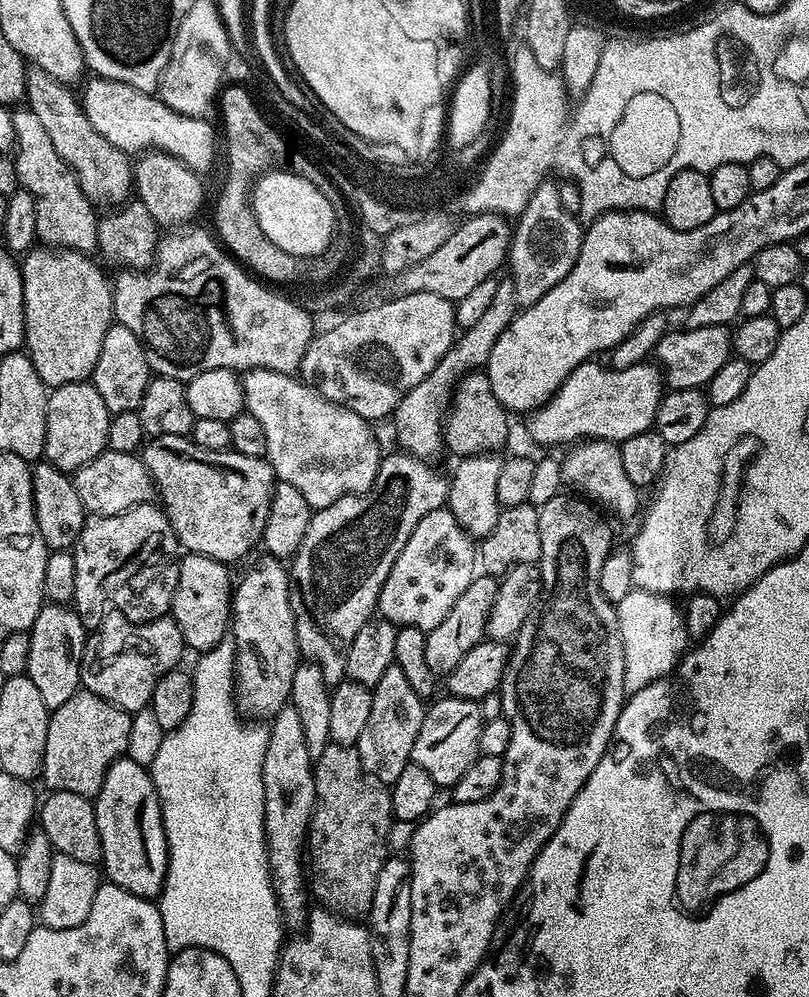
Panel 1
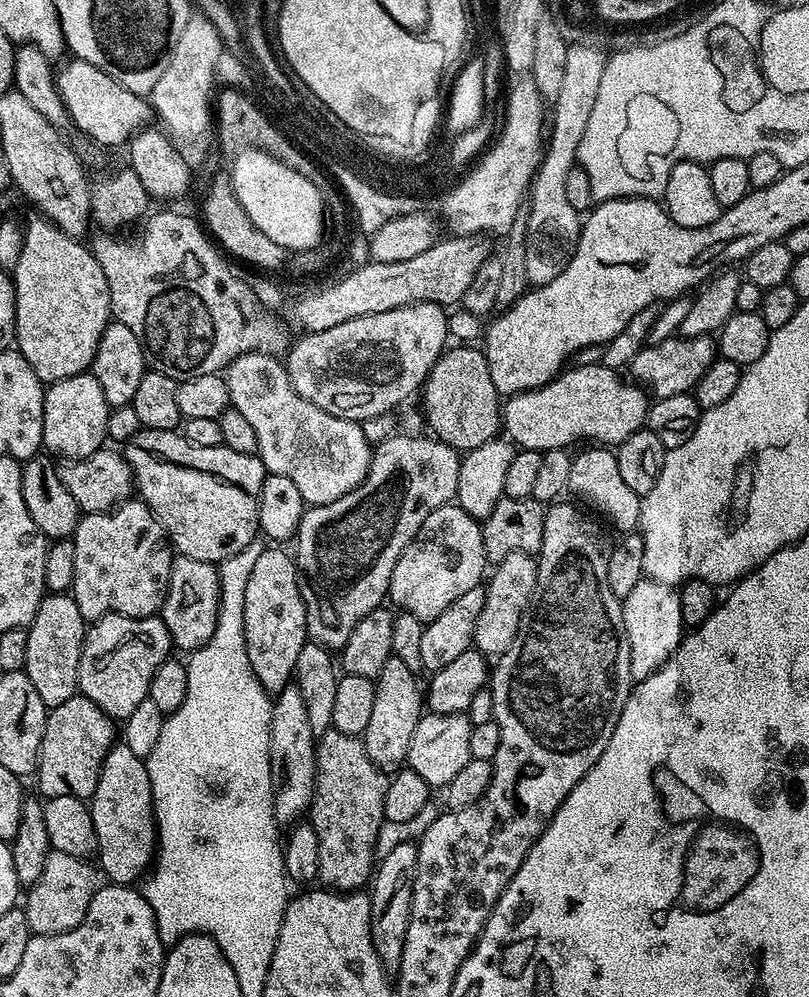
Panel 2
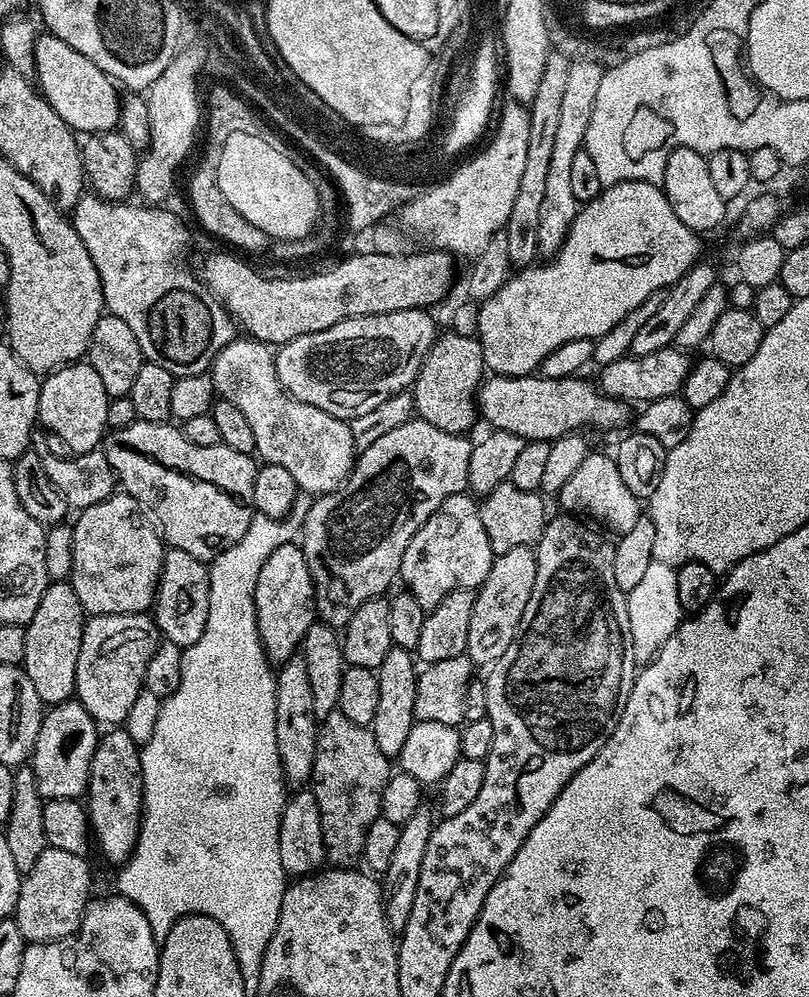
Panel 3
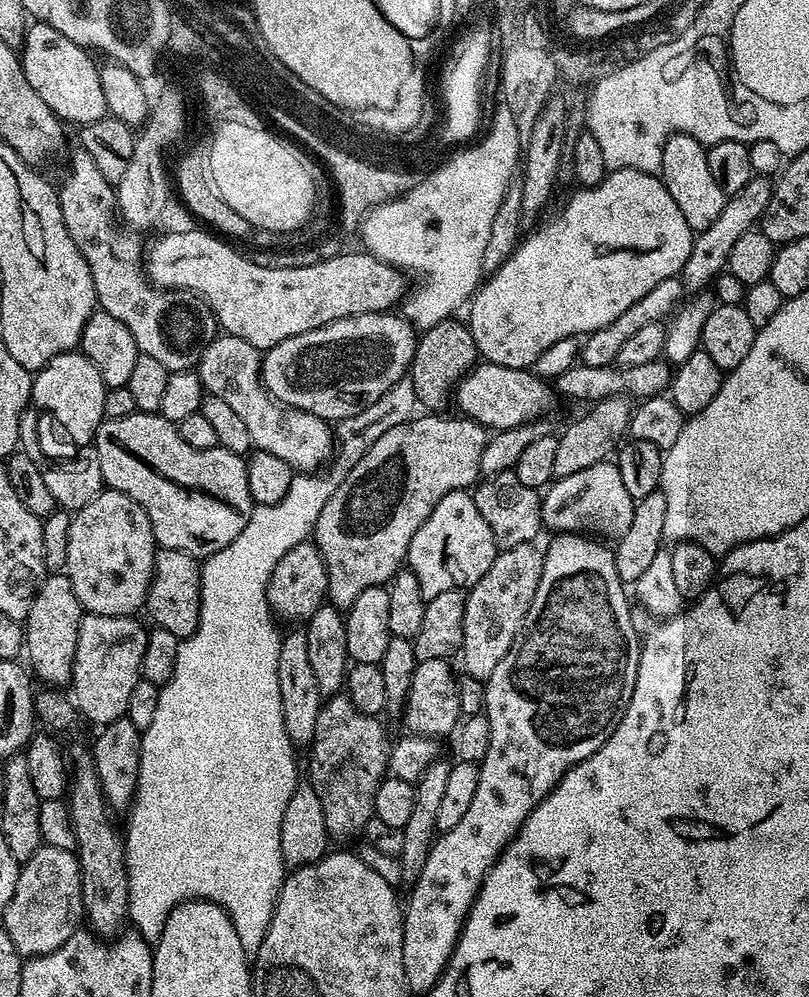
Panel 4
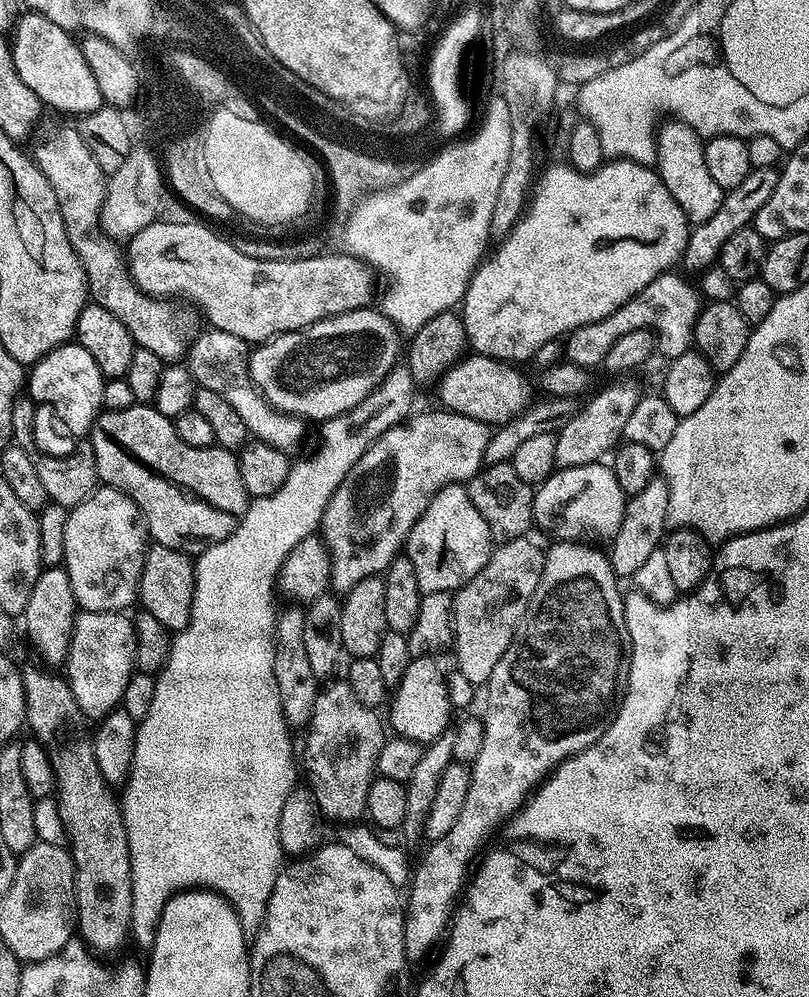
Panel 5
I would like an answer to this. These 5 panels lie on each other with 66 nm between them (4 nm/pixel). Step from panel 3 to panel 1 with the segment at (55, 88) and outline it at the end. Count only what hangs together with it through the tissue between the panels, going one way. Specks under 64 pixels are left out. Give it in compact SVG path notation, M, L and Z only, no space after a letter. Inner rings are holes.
M96 76L84 88L82 95L82 105L86 118L90 120L90 126L106 138L114 146L118 146L129 154L140 154L145 150L155 150L165 152L174 158L181 160L187 168L194 169L201 174L207 173L206 170L216 160L216 140L218 144L218 132L207 124L207 119L199 116L183 116L161 102L159 95L143 92L134 86L126 86L126 82L108 80L104 76Z

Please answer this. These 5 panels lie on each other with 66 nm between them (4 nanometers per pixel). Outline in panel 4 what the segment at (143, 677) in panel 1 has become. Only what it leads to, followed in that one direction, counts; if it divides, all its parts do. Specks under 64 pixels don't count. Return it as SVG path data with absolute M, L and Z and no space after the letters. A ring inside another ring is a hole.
M86 614L78 630L78 650L74 650L74 670L70 685L71 695L78 709L79 715L88 720L93 720L96 726L103 726L121 719L127 713L130 694L134 686L142 679L140 667L142 654L146 654L148 634L145 625L136 621L135 615L131 616L94 616Z

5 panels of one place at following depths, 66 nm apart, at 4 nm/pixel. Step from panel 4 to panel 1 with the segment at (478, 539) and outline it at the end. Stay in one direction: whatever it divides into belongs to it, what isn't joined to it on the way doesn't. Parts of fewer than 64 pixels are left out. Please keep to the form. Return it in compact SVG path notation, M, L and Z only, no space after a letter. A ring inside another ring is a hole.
M446 506L430 510L430 514L426 514L426 518L418 522L418 526L414 526L390 574L386 574L386 582L380 591L379 615L394 625L420 628L426 634L431 628L438 626L438 622L442 622L446 614L450 614L454 602L458 602L458 598L462 598L464 591L472 585L477 568L477 545L473 537L469 536L468 531L458 522L458 518L454 518L454 514Z

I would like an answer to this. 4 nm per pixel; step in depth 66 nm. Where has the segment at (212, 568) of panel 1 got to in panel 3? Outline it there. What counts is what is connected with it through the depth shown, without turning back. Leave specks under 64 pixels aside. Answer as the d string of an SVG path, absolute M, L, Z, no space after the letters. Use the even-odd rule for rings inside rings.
M168 548L164 553L160 582L156 586L154 619L156 628L164 640L178 645L180 649L194 646L206 630L206 614L210 614L210 574L209 565L203 560L186 554L186 550Z

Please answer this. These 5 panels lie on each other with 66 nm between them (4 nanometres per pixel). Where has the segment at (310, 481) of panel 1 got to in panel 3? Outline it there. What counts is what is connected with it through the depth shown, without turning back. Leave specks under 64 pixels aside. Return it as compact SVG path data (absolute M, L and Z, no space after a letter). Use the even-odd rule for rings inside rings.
M251 338L231 340L214 358L210 375L217 397L234 402L254 429L255 455L263 463L284 467L301 493L333 492L348 479L358 455L351 427L291 396L278 382L276 357L269 345Z

